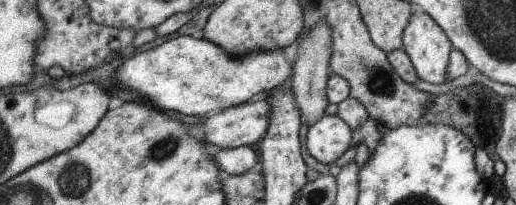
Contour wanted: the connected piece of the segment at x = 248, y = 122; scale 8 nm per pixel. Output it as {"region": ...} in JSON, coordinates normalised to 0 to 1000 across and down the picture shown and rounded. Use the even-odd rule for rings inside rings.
{"region":[[[502,483],[498,498],[483,493],[475,512],[444,527],[428,561],[413,561],[382,629],[405,659],[405,688],[395,693],[421,707],[417,727],[496,717],[519,644],[525,561],[523,493]]]}

